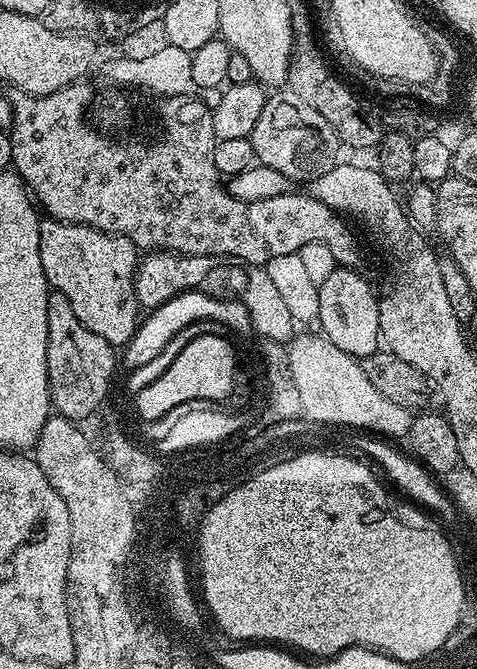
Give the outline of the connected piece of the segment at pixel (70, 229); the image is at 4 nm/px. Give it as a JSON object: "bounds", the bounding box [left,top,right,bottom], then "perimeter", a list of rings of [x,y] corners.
{"bounds":[40,218,142,350],"perimeter":[[[44,218],[40,221],[40,253],[42,254],[42,270],[48,279],[49,289],[62,293],[68,299],[70,307],[74,309],[74,314],[78,317],[78,322],[82,322],[82,326],[86,326],[86,330],[94,330],[94,334],[98,334],[98,338],[106,338],[106,342],[112,345],[113,349],[120,350],[128,345],[134,338],[142,320],[142,304],[136,290],[138,279],[138,256],[136,260],[138,249],[136,245],[130,243],[126,236],[112,236],[109,232],[99,232],[97,228],[88,228],[84,224],[63,224],[61,220]]]}

